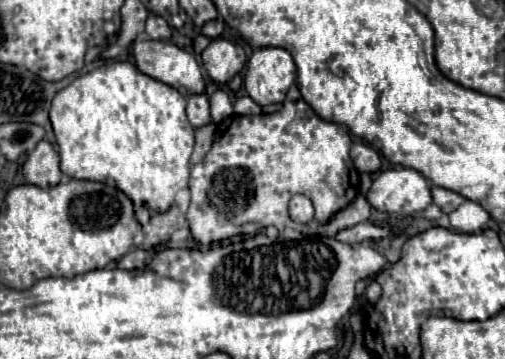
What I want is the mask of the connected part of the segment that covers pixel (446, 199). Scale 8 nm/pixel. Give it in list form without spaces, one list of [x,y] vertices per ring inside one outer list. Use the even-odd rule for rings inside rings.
[[[433,186],[431,192],[433,192],[433,204],[437,204],[445,214],[453,212],[455,208],[459,208],[459,206],[465,202],[465,198],[463,198],[461,194],[451,192],[451,190],[447,190],[447,188]]]

